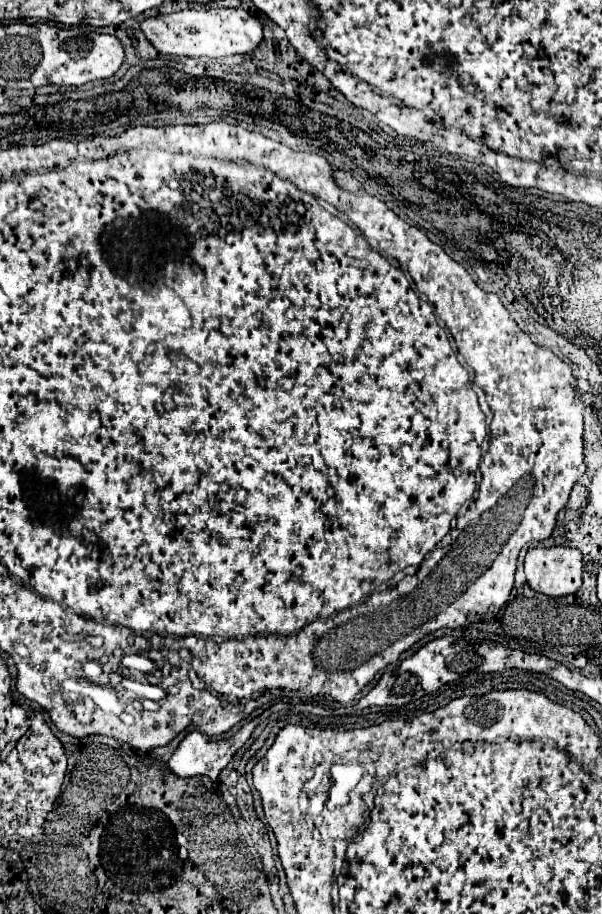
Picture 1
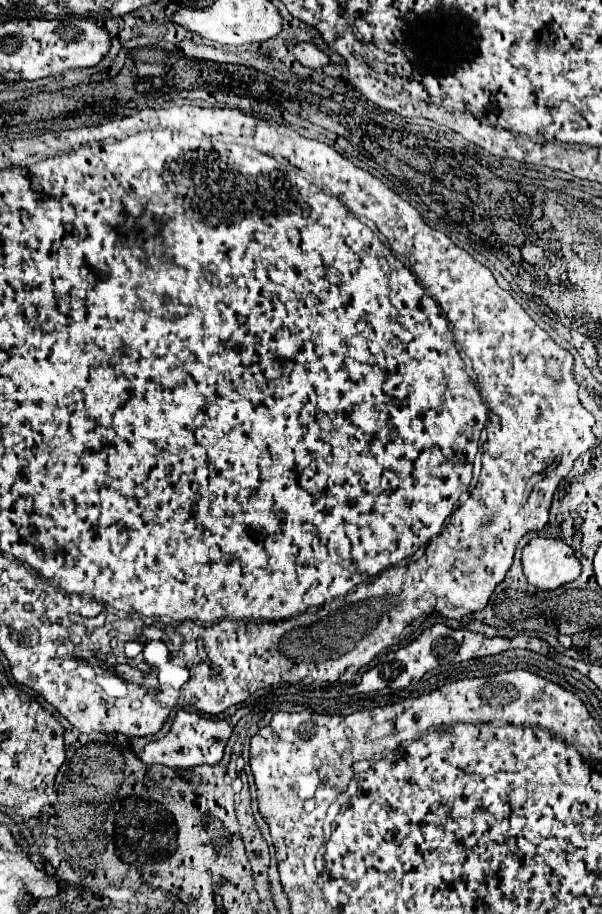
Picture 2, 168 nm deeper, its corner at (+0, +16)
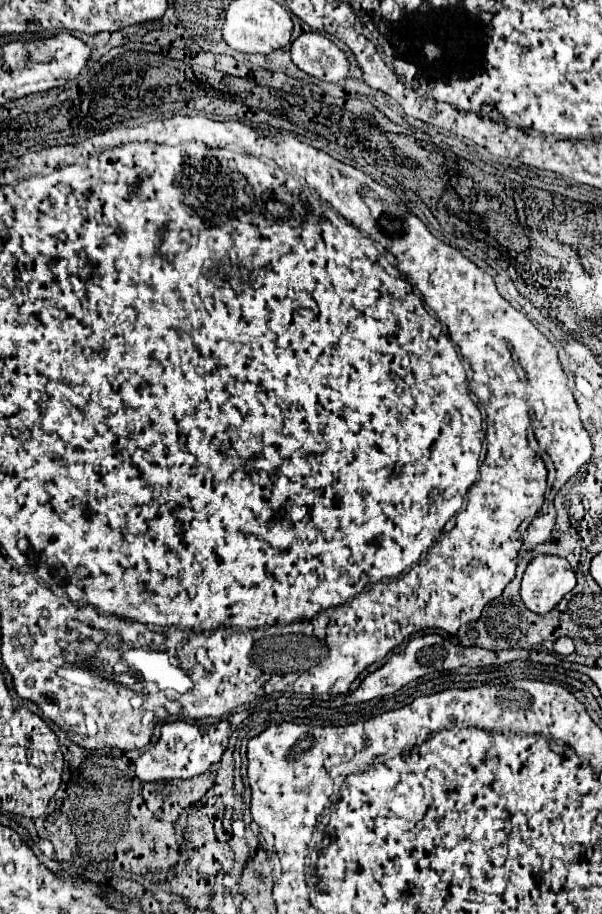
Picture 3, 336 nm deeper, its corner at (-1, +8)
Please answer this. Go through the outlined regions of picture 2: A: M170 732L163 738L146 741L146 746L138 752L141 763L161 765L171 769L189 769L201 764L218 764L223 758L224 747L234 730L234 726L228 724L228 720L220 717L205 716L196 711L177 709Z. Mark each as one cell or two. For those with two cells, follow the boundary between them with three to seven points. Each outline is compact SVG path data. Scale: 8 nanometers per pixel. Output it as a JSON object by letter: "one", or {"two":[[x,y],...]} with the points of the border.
{"A":"one"}

